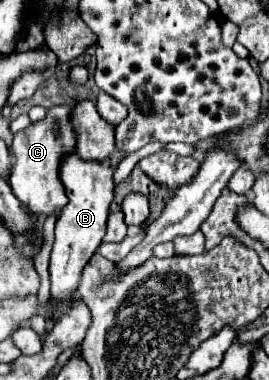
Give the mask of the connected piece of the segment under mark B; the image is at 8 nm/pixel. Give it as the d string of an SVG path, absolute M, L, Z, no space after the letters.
M76 153L62 157L60 181L66 189L68 205L62 209L62 213L56 219L56 241L50 255L50 279L52 279L52 295L54 295L52 299L56 301L74 295L84 265L90 261L90 255L102 243L102 237L106 233L108 207L114 197L112 175L114 171L108 163L86 161Z

